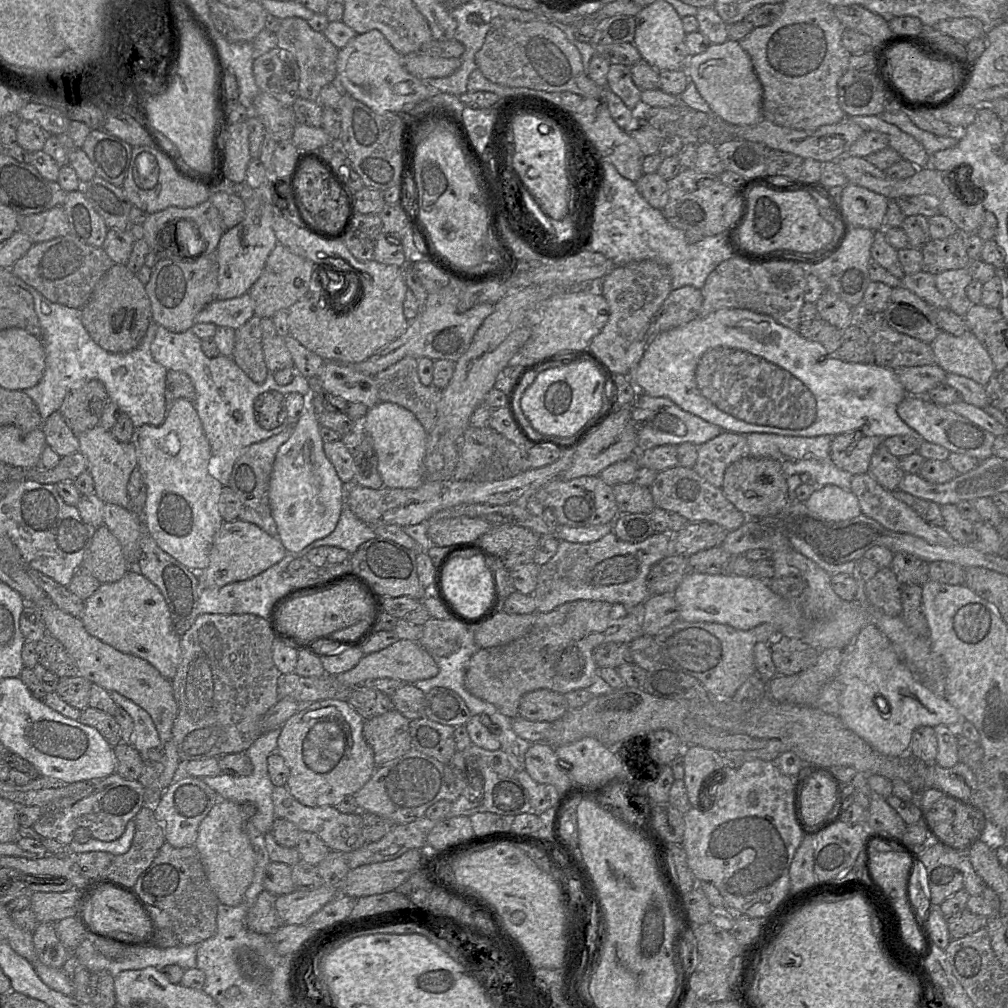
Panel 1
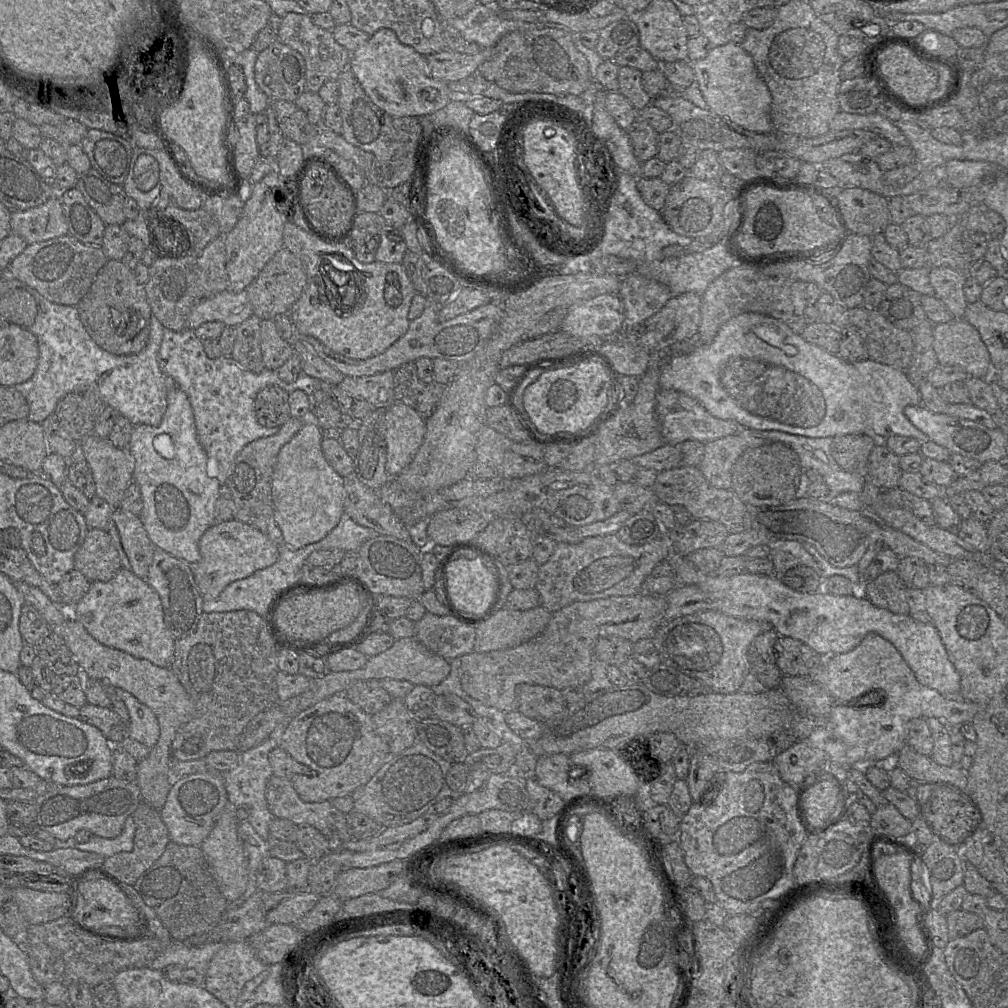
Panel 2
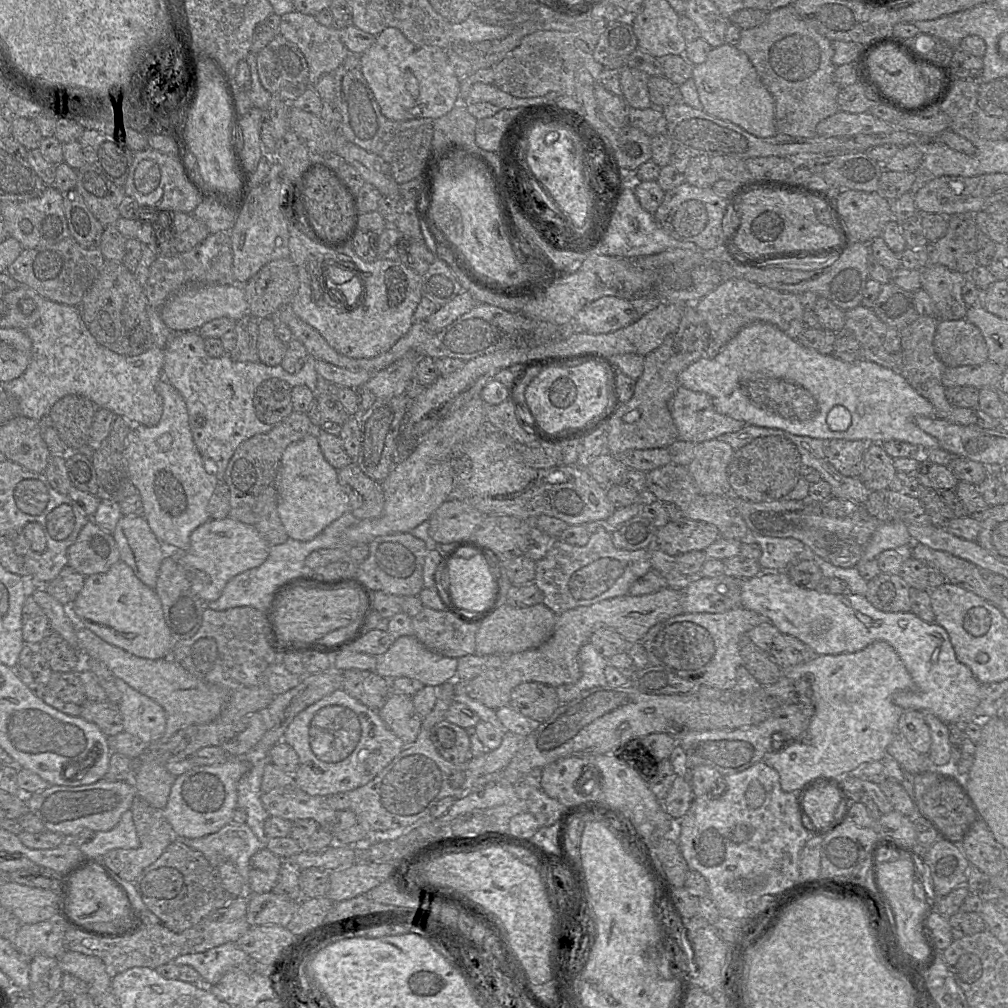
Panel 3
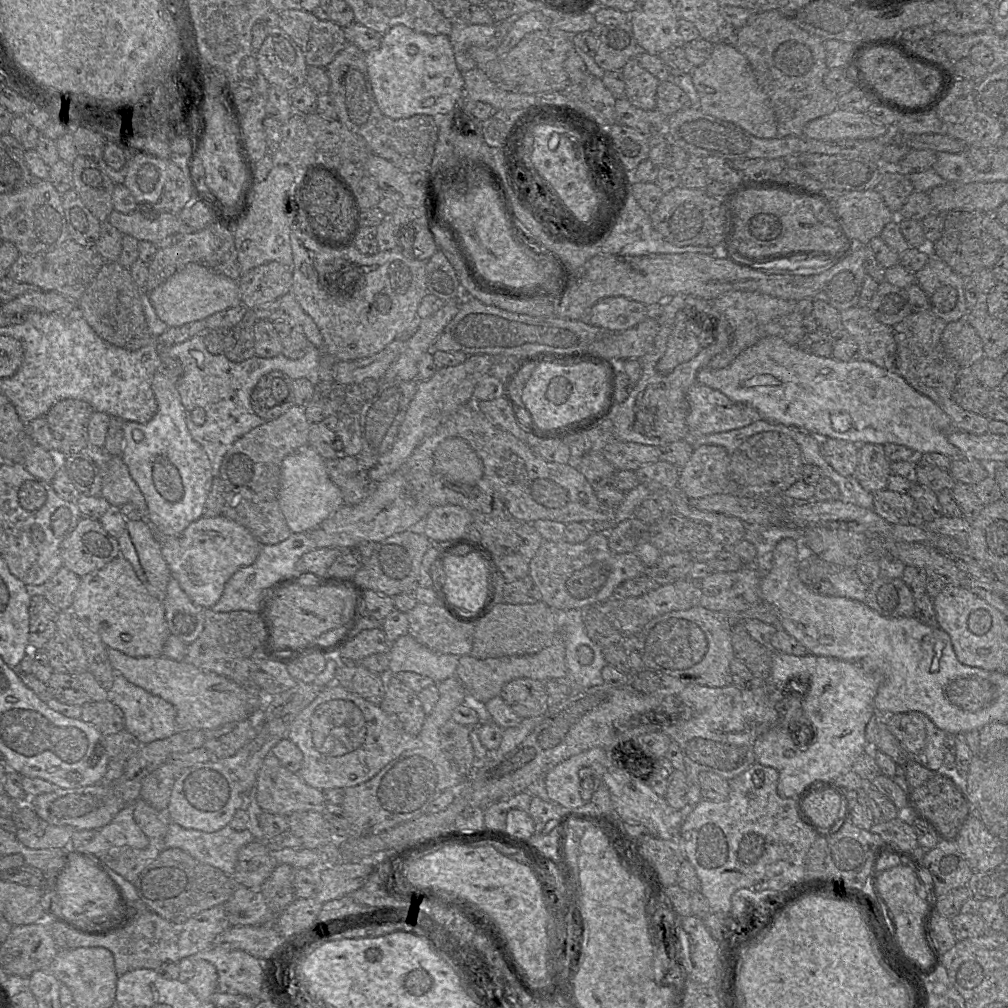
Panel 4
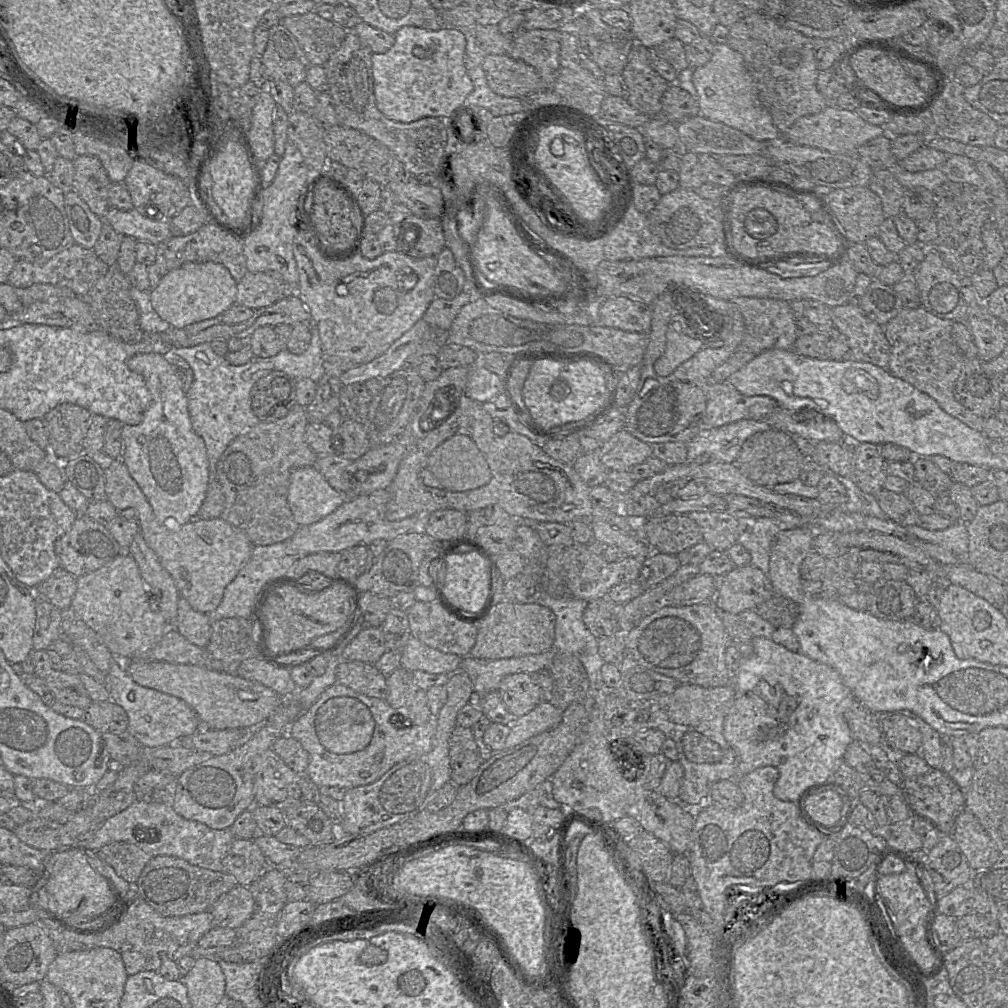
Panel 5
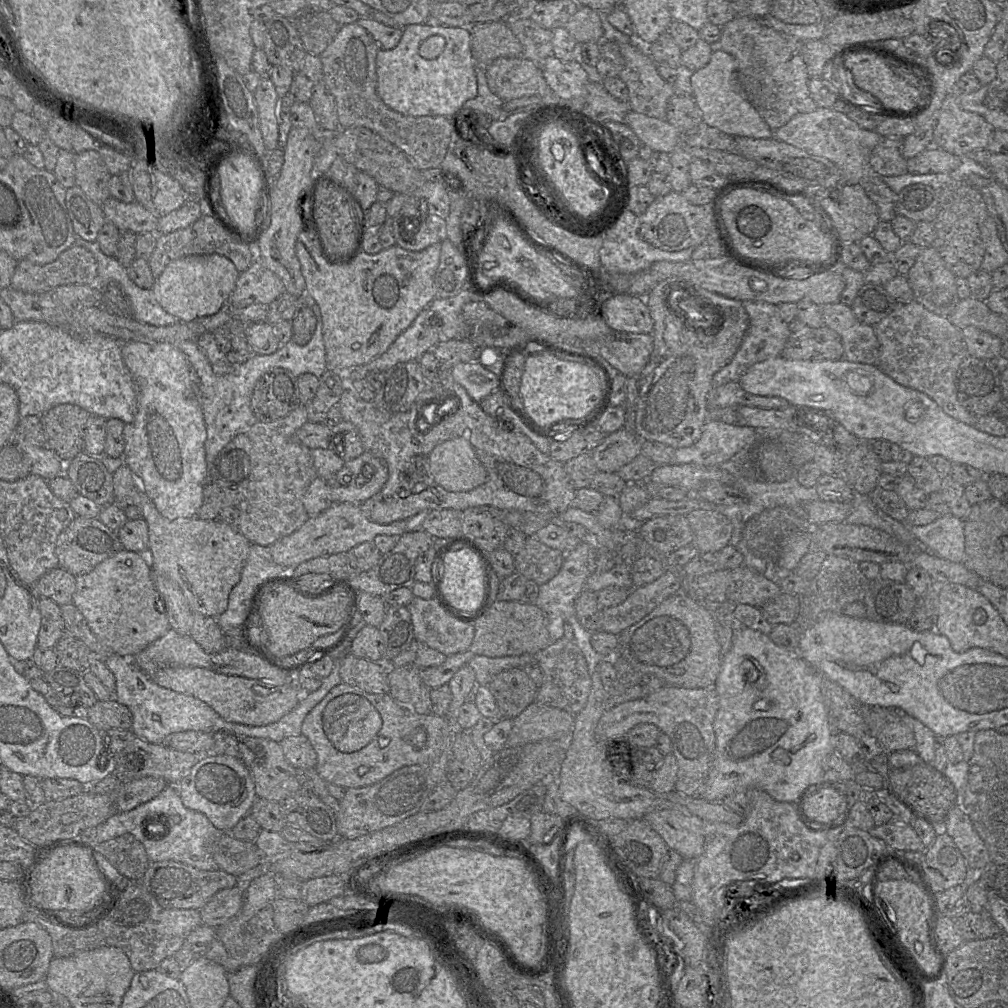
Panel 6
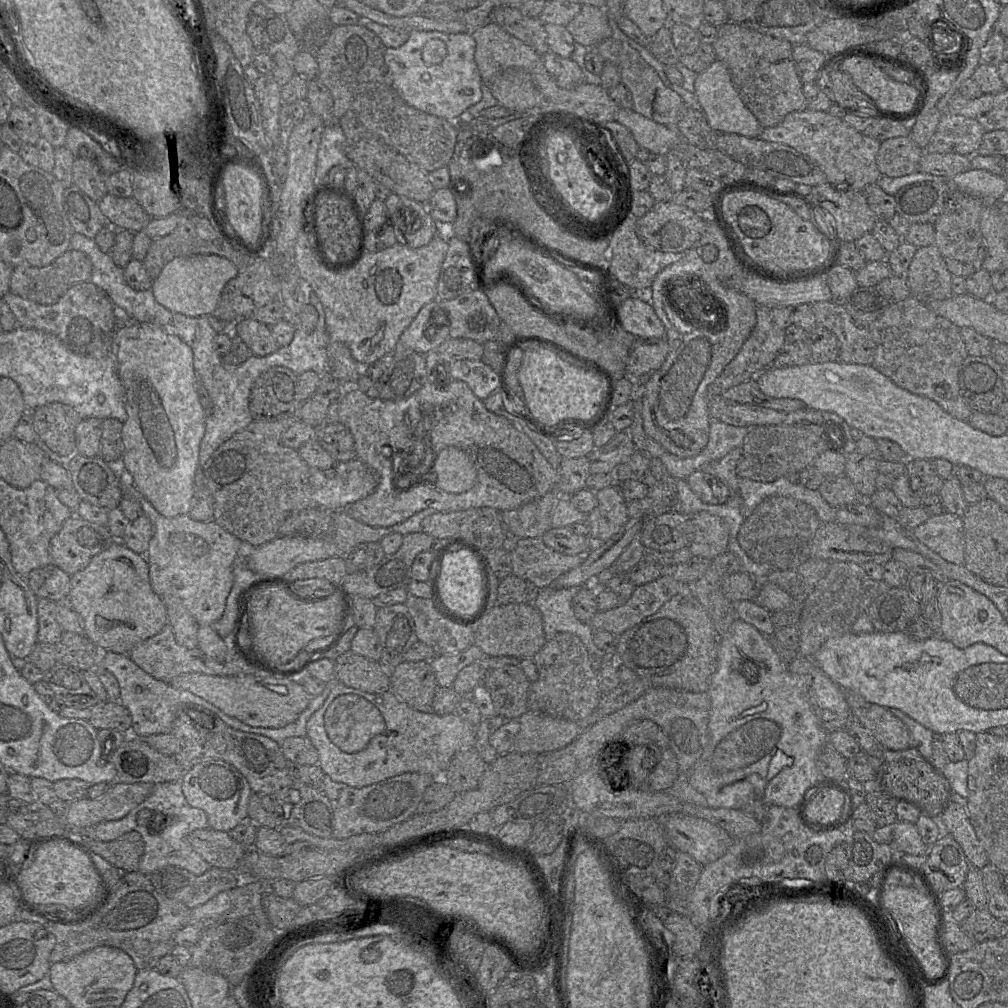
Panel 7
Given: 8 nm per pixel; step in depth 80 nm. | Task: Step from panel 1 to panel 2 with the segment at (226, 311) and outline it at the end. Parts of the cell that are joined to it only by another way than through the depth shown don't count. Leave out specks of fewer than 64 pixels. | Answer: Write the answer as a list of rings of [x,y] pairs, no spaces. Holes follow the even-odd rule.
[[[246,290],[238,293],[222,291],[202,300],[190,312],[187,328],[195,330],[206,322],[219,321],[236,327],[252,316],[252,305]]]

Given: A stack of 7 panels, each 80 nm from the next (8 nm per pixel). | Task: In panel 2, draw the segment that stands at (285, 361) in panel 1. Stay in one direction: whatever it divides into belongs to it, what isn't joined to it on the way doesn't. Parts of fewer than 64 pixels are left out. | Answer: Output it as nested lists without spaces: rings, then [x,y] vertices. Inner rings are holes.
[[[273,319],[260,321],[260,349],[265,367],[271,370],[280,368],[294,353],[291,341],[279,335]]]

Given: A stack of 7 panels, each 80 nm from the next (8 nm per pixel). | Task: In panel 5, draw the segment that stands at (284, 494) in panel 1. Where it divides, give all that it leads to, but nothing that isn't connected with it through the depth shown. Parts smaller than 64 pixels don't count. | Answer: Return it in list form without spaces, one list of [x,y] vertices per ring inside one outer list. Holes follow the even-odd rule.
[[[315,466],[297,468],[291,473],[288,503],[299,526],[318,522],[346,499],[344,494],[331,487]]]

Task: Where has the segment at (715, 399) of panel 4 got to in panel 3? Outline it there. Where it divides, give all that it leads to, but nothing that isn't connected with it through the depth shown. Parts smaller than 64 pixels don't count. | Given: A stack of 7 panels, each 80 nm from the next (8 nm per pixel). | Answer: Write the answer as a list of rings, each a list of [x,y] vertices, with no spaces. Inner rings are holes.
[[[683,386],[678,387],[670,401],[670,413],[677,428],[677,439],[694,444],[717,439],[746,425],[743,421],[719,413],[708,394]]]

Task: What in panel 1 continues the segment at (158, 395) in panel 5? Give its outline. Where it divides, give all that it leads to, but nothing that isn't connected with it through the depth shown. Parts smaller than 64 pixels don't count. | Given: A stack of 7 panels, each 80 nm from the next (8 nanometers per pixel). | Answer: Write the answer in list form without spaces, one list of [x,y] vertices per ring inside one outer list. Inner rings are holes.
[[[180,398],[168,406],[166,418],[160,425],[143,425],[136,429],[132,441],[137,453],[137,468],[146,485],[146,502],[142,520],[146,531],[157,545],[192,571],[202,571],[209,565],[214,536],[224,520],[219,511],[223,485],[208,474],[211,446],[204,432],[194,402]]]

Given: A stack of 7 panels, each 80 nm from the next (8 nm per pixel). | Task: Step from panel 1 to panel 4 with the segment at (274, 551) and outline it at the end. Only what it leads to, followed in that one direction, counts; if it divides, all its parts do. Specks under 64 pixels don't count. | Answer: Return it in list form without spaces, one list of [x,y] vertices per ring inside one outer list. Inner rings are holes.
[[[224,515],[202,516],[192,522],[179,536],[170,536],[154,529],[162,555],[181,589],[199,606],[211,608],[222,596],[226,582],[239,569],[253,564],[263,546],[241,524]]]

